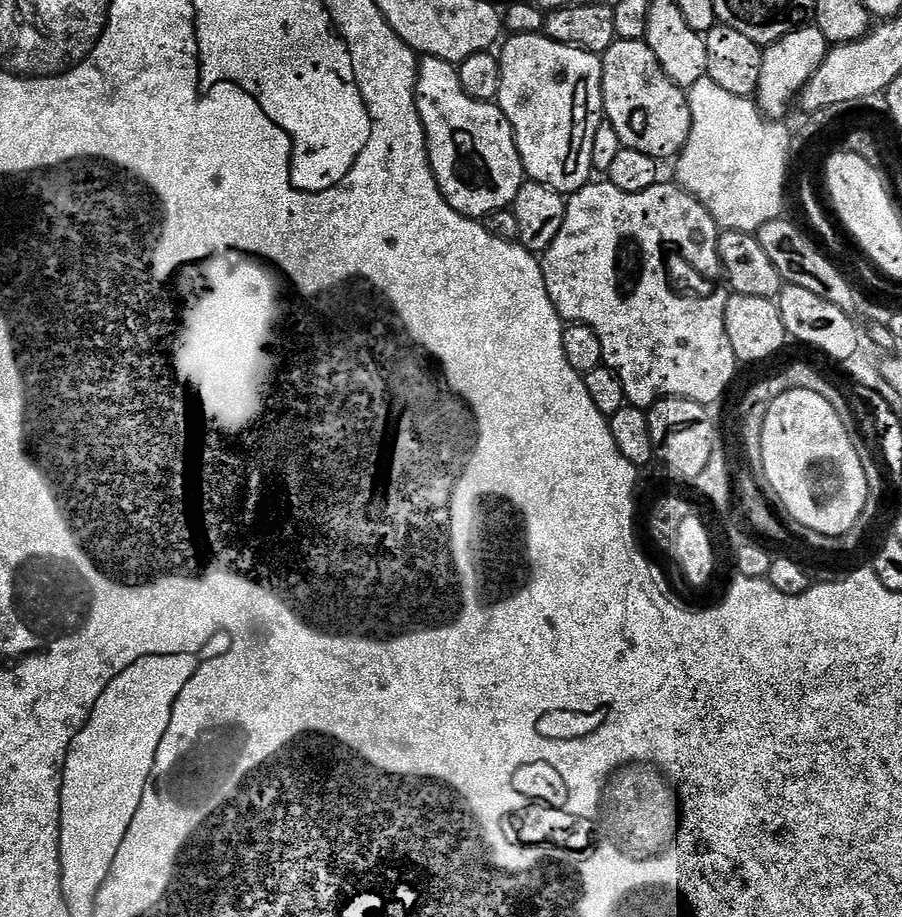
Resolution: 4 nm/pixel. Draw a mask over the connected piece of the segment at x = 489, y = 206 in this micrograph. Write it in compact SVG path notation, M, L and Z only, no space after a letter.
M424 56L416 69L416 109L426 134L432 173L440 193L450 207L469 218L483 218L508 208L514 202L518 190L525 184L526 177L522 158L518 154L516 135L499 103L476 100L466 94L457 65L453 61Z

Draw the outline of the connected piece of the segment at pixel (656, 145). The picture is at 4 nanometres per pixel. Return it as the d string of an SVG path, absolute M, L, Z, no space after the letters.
M619 38L602 54L602 90L604 91L604 116L618 130L618 138L625 148L642 150L657 162L664 162L667 156L679 157L688 145L692 129L692 111L688 105L685 89L679 88L664 73L654 50L644 40L621 40Z

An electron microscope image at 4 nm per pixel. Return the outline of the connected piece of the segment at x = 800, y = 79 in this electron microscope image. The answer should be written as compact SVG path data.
M815 26L798 28L764 48L762 78L758 78L754 99L765 117L784 118L788 107L791 104L793 107L800 91L806 86L806 82L810 82L810 78L818 70L818 66L822 66L829 51L830 45L827 38Z

